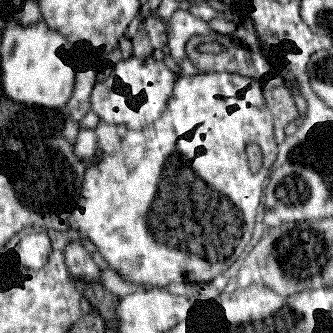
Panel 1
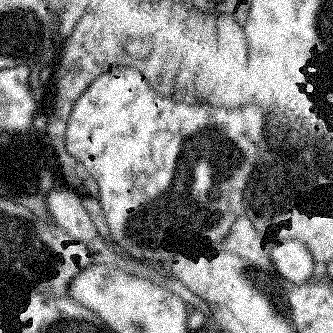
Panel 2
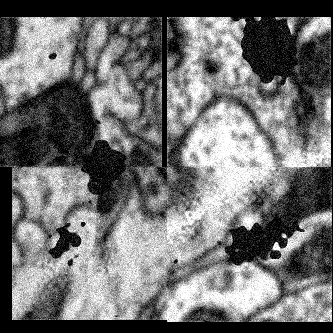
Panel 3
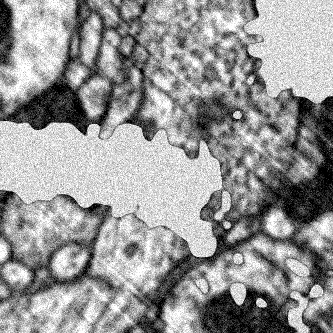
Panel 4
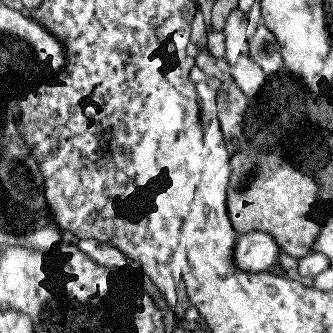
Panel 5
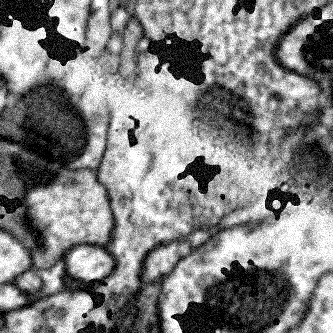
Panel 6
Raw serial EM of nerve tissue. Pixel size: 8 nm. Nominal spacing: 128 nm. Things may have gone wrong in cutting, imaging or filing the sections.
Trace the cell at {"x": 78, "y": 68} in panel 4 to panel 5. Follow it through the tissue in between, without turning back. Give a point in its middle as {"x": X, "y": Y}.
{"x": 265, "y": 50}

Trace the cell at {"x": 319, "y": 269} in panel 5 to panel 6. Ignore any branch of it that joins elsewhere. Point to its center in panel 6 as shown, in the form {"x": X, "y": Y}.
{"x": 29, "y": 283}

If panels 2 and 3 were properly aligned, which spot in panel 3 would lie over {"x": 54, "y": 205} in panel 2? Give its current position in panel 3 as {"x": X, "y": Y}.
{"x": 276, "y": 206}

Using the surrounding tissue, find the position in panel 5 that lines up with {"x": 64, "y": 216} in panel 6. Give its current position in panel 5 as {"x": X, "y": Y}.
{"x": 263, "y": 206}

